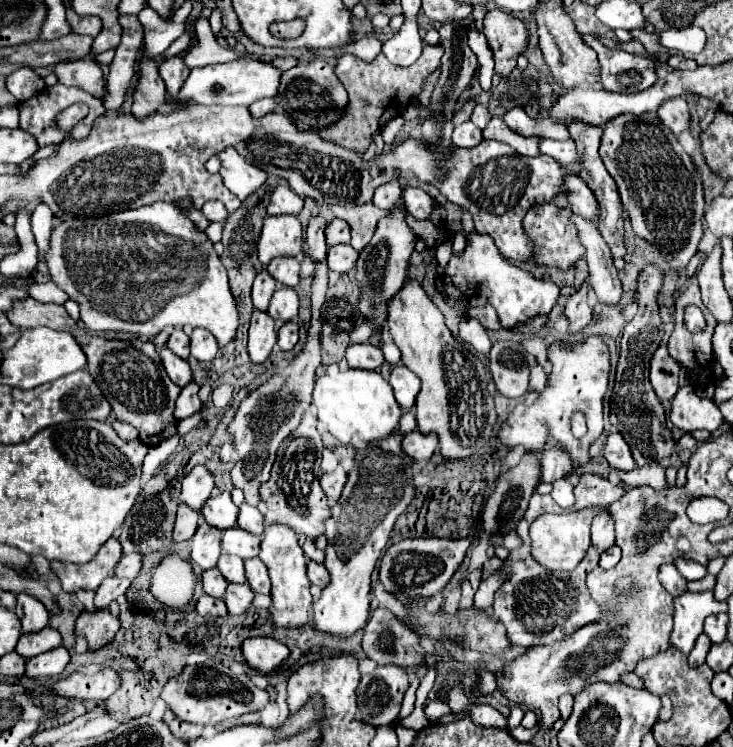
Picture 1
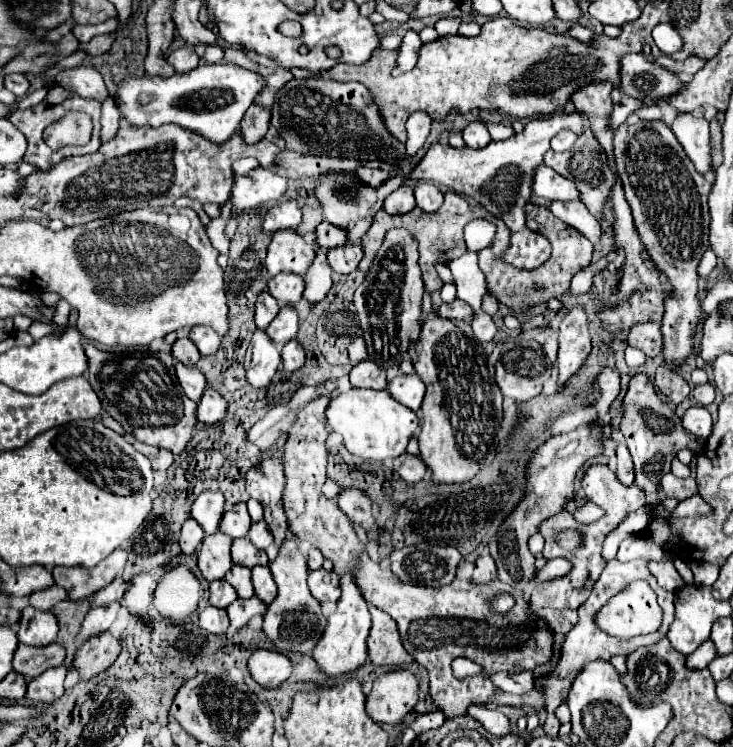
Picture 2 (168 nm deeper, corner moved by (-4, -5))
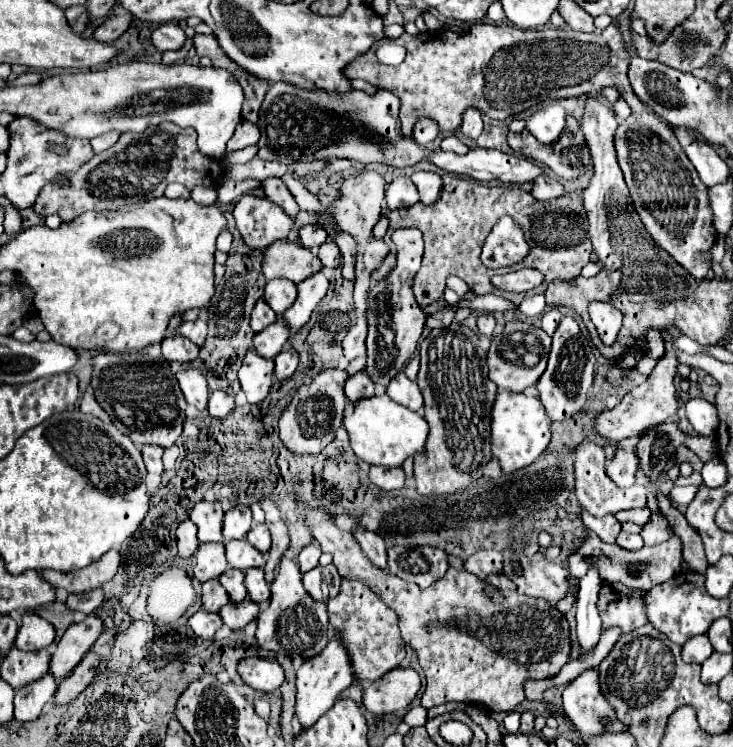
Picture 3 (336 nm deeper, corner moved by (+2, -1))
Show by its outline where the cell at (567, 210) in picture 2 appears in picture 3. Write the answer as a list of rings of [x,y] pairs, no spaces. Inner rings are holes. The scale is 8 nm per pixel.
[[[540,175],[536,177],[536,181],[532,183],[532,191],[530,191],[536,199],[540,201],[548,201],[548,199],[556,199],[556,197],[562,197],[566,195],[562,183],[550,175]]]

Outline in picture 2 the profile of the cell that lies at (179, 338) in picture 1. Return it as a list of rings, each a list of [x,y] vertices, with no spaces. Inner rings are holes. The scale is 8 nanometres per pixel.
[[[180,337],[174,345],[172,345],[172,355],[182,361],[184,365],[194,365],[200,359],[200,353],[196,349],[196,345],[188,339],[188,337]]]

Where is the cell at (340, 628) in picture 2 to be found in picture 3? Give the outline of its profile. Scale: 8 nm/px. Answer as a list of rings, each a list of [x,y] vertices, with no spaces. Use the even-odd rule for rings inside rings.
[[[332,637],[326,649],[318,657],[304,661],[304,665],[296,671],[296,707],[294,709],[302,729],[312,727],[318,721],[318,717],[322,717],[328,709],[332,709],[332,705],[342,695],[342,691],[348,689],[350,683],[354,681],[352,665],[348,661],[348,653],[344,651],[346,649],[340,643],[340,637]]]

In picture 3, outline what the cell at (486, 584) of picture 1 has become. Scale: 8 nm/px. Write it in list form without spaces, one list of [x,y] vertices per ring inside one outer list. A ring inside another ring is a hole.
[[[586,531],[582,545],[576,547],[574,555],[570,557],[568,571],[572,577],[584,577],[588,573],[588,567],[596,569],[600,573],[600,579],[606,583],[622,583],[628,589],[640,589],[640,591],[650,591],[654,585],[660,585],[668,579],[672,579],[680,571],[682,563],[682,545],[678,537],[670,537],[668,541],[654,545],[654,547],[642,547],[638,551],[628,551],[618,547],[616,543],[604,543],[598,539],[596,533]]]

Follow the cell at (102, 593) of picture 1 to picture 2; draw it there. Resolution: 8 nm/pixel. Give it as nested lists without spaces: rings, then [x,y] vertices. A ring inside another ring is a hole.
[[[114,601],[110,605],[100,605],[100,607],[94,607],[88,611],[86,619],[84,619],[84,625],[76,637],[76,645],[80,645],[84,639],[92,637],[92,635],[98,635],[102,631],[108,631],[110,625],[116,621],[116,615],[120,611],[120,601]]]

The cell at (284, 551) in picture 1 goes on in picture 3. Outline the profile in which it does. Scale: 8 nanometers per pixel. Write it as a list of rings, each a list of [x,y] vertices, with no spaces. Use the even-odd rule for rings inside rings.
[[[284,557],[278,569],[278,575],[272,583],[272,599],[270,607],[260,613],[258,617],[258,631],[256,631],[256,641],[262,649],[268,651],[284,651],[288,657],[302,657],[310,659],[318,655],[326,643],[328,643],[328,611],[326,603],[314,601],[308,591],[302,587],[302,573],[298,565]],[[324,629],[324,635],[322,635]]]

